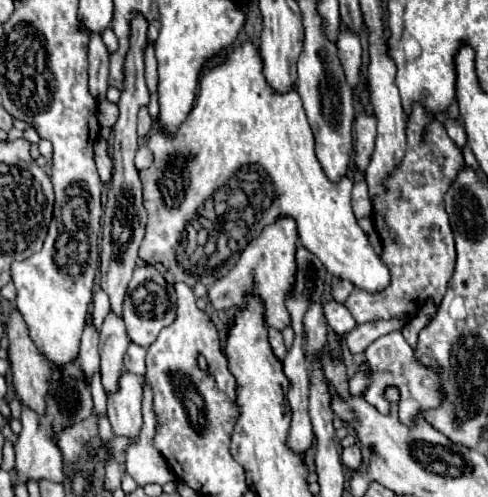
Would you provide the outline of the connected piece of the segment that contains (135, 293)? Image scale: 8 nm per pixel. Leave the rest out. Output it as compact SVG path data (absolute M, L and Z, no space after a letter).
M153 265L137 267L123 301L123 319L127 323L129 339L147 349L157 339L159 331L165 325L173 323L173 317L175 317L175 303L167 293L167 281L163 279L163 275Z

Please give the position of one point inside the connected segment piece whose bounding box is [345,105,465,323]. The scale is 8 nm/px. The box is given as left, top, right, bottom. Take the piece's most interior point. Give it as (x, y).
(418, 245)

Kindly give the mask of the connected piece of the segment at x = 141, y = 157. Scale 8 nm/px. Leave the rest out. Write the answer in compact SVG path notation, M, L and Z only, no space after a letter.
M141 145L139 151L137 151L137 157L135 157L135 167L137 167L137 171L147 169L151 163L153 163L153 153L149 153L149 147L147 147L147 145Z

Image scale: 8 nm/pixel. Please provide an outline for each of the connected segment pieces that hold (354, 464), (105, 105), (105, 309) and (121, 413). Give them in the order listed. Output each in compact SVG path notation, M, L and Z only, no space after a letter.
M359 445L345 447L343 453L341 453L341 461L343 461L343 465L349 467L351 471L359 469L359 465L361 465L361 449L359 449Z
M101 101L99 103L99 123L101 127L111 127L117 121L117 105L109 103L109 101Z
M97 289L93 295L93 325L97 325L97 329L101 329L101 321L109 311L111 311L109 295L103 289Z
M123 371L119 377L119 389L107 397L107 415L115 435L125 435L137 439L143 419L141 419L141 387L143 377Z

